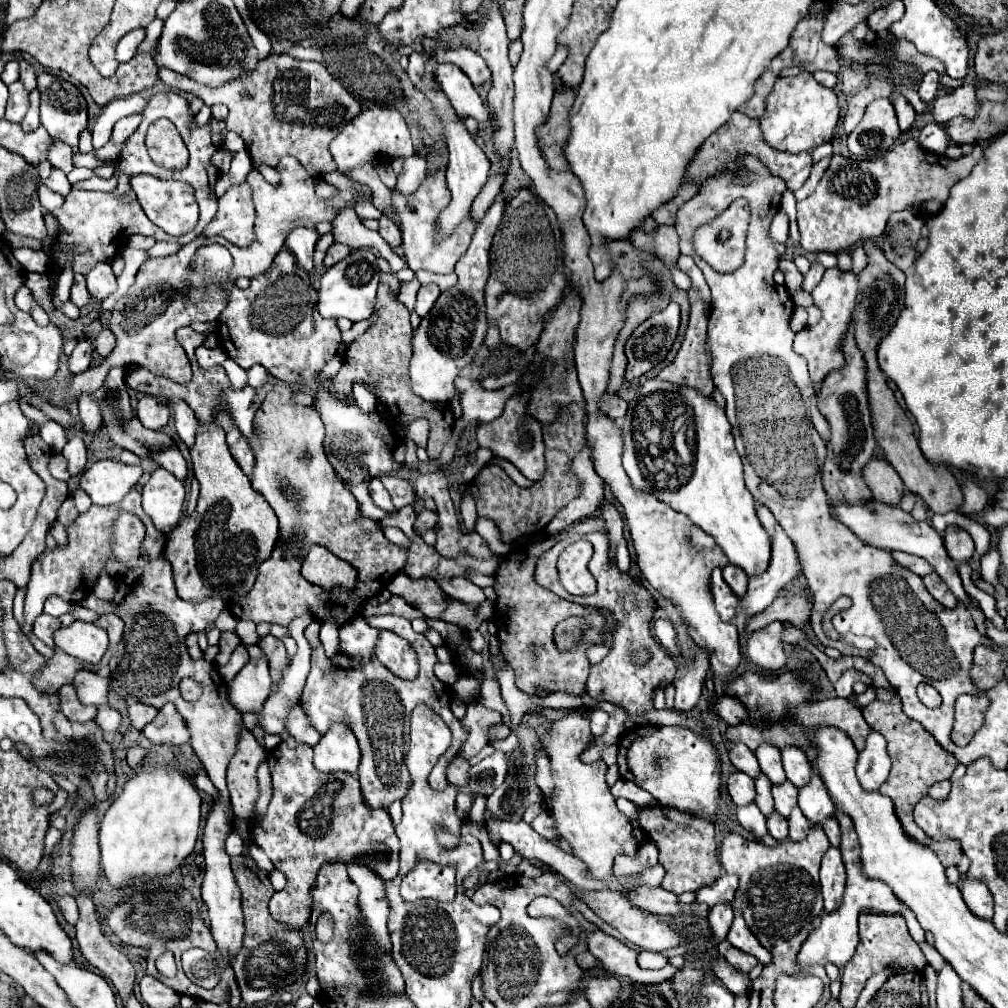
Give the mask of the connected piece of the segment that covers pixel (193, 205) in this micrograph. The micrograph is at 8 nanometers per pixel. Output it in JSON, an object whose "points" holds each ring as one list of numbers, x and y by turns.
{"points":[[139,174,131,178,131,188,135,190,139,204,143,208,143,212,149,216,151,222,155,222,157,226,161,226,165,232,169,234,185,234,191,232,197,224,197,202,193,196,193,190,187,182,181,180,161,180,161,178,153,178,149,174]]}

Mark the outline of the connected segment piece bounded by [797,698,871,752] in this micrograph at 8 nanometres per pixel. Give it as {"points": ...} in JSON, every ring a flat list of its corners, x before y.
{"points":[[831,698,821,700,813,704,803,704,797,710,799,724,805,724,805,728,819,728,819,726,835,726,843,730,855,744,855,748,861,752,865,746,865,738,871,732,869,724,865,722,859,708,851,706,845,698]]}

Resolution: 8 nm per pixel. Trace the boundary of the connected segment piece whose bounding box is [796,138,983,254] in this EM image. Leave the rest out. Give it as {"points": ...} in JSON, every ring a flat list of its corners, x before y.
{"points":[[917,138,899,142,881,160,851,160,843,156,831,158,817,192,796,205,803,250,837,254,839,250,849,250,863,238,875,240,883,234,889,214,897,210,911,210,921,218,935,216,947,202,951,186,967,178,981,158,983,148,979,144,975,144,973,154,951,160,943,154,923,150]]}

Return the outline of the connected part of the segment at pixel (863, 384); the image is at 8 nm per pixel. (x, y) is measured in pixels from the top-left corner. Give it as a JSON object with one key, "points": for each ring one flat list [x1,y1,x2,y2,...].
{"points":[[853,320,851,330,847,330,847,338,843,338,841,344,845,366,839,370,831,370,827,378,821,384,821,396,819,396,819,412,829,420,831,424,831,440,827,442,827,458,823,464,823,486,831,502,867,502,871,498,871,490,863,480,863,468,871,460,877,442,873,438,873,426,871,426,871,414,869,414,869,402,867,402,867,378,865,378,865,362,861,358,859,348,853,340]]}

